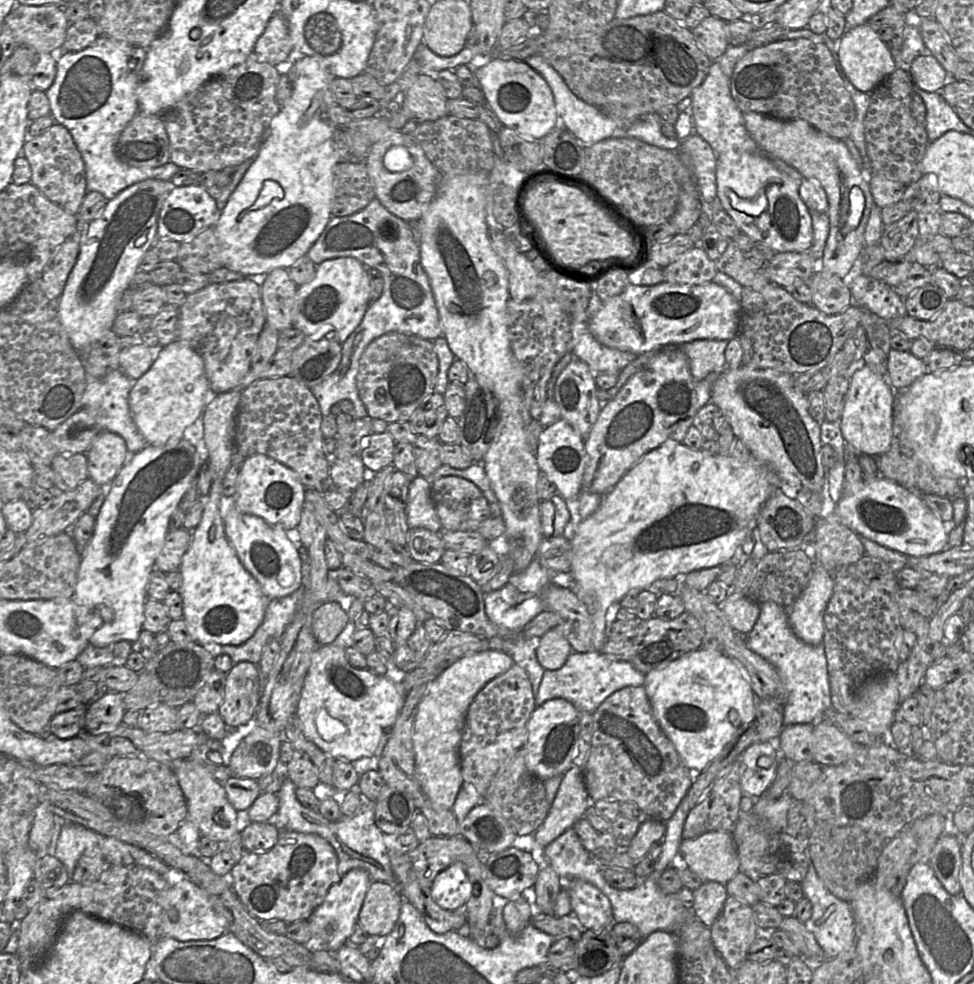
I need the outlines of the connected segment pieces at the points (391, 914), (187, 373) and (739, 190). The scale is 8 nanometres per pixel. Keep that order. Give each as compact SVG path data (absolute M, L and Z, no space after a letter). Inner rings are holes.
M373 881L365 894L358 924L369 935L386 937L398 921L402 900L397 886Z
M176 339L162 348L150 369L134 382L129 407L147 444L163 446L183 439L186 428L203 414L214 396L201 356L188 343Z
M729 152L717 156L717 196L741 233L780 252L809 252L814 240L811 211L799 195L799 183L763 155Z

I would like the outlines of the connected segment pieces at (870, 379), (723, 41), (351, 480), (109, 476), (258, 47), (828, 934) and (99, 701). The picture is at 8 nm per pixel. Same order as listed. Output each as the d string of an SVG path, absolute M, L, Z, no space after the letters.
M867 365L856 370L849 382L844 410L839 419L841 432L848 446L848 452L870 456L886 453L893 436L894 401L896 390Z
M710 15L691 29L706 55L716 61L729 47L726 35L727 22Z
M359 455L334 459L330 463L330 479L335 487L356 490L365 480L366 468Z
M101 431L85 452L89 478L107 488L126 464L125 440L110 431Z
M277 10L255 43L253 52L261 61L278 66L294 57L293 44L285 16Z
M811 859L807 874L801 882L804 897L812 903L812 915L805 922L806 928L813 933L825 951L826 958L834 958L855 945L856 925L850 903L833 895L817 874Z
M107 691L88 704L83 732L92 735L110 732L122 724L125 712L123 695Z

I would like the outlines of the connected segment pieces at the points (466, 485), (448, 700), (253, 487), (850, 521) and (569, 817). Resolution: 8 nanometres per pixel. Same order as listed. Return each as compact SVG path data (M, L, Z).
M445 476L432 481L430 486L441 531L476 531L483 521L491 517L487 499L471 481Z
M492 649L463 657L443 670L427 686L412 727L416 776L434 806L452 809L464 784L460 745L466 716L478 692L514 664L510 655Z
M262 454L246 458L239 469L235 504L241 513L252 514L285 530L297 529L304 507L306 487L286 465Z
M882 476L864 481L864 486L856 493L843 495L834 515L859 536L906 556L923 557L939 553L948 543L949 525L923 502L920 494Z
M572 765L563 780L544 823L533 837L542 847L546 847L567 829L585 816L590 805L584 773L581 767Z

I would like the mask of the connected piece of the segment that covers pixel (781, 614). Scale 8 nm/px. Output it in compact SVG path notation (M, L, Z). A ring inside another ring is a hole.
M772 601L760 604L759 617L749 633L748 647L777 669L785 687L784 725L815 723L832 709L827 659L823 644L810 645L800 640L789 624L786 608Z

